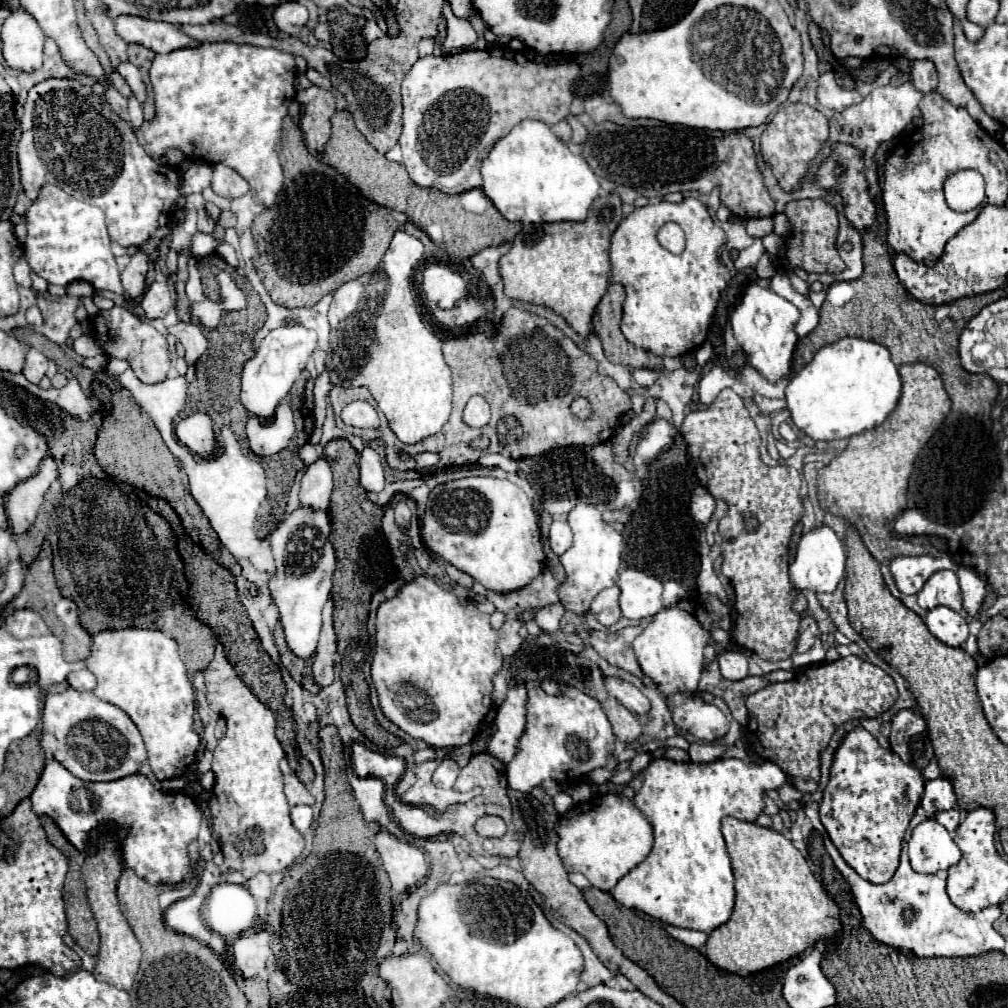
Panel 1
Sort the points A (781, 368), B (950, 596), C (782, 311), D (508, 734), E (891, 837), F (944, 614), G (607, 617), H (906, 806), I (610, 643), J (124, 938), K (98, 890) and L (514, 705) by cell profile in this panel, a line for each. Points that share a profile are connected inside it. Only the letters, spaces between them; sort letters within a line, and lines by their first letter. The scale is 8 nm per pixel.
A C
B
D L
E H
F
G
I
J K

